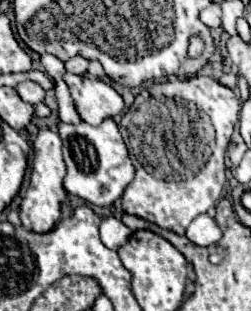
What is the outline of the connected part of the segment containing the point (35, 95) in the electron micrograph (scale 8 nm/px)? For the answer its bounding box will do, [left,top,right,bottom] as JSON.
[16,81,44,105]

